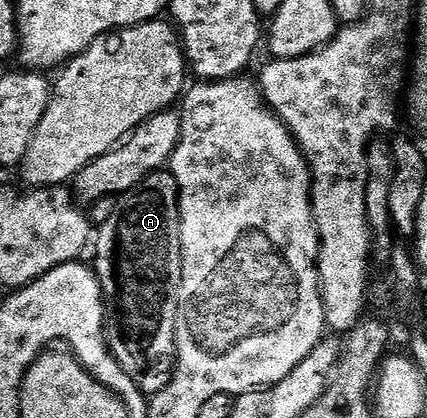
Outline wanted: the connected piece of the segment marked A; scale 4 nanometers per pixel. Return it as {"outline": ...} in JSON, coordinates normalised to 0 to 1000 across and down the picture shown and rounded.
{"outline":[[[396,409],[361,411],[274,471],[260,522],[227,548],[218,593],[215,639],[239,687],[239,725],[248,730],[248,825],[272,856],[281,890],[328,935],[342,938],[344,950],[356,950],[398,919],[417,856],[407,792],[417,677],[426,663],[426,591],[417,548],[417,445]]]}

